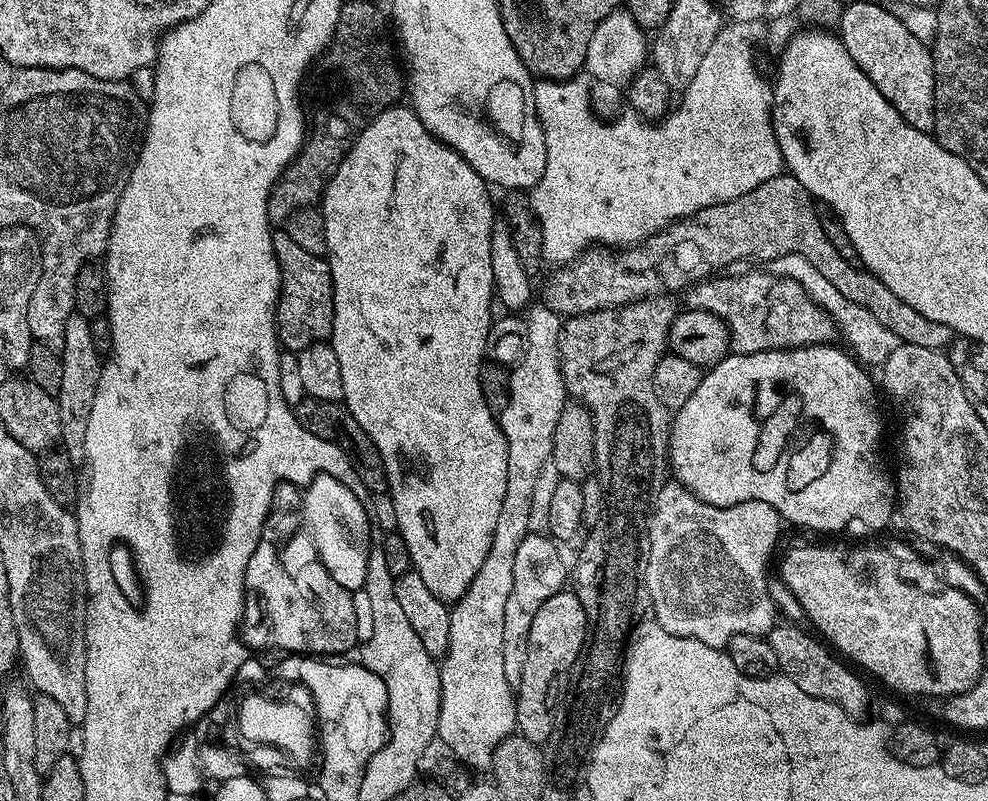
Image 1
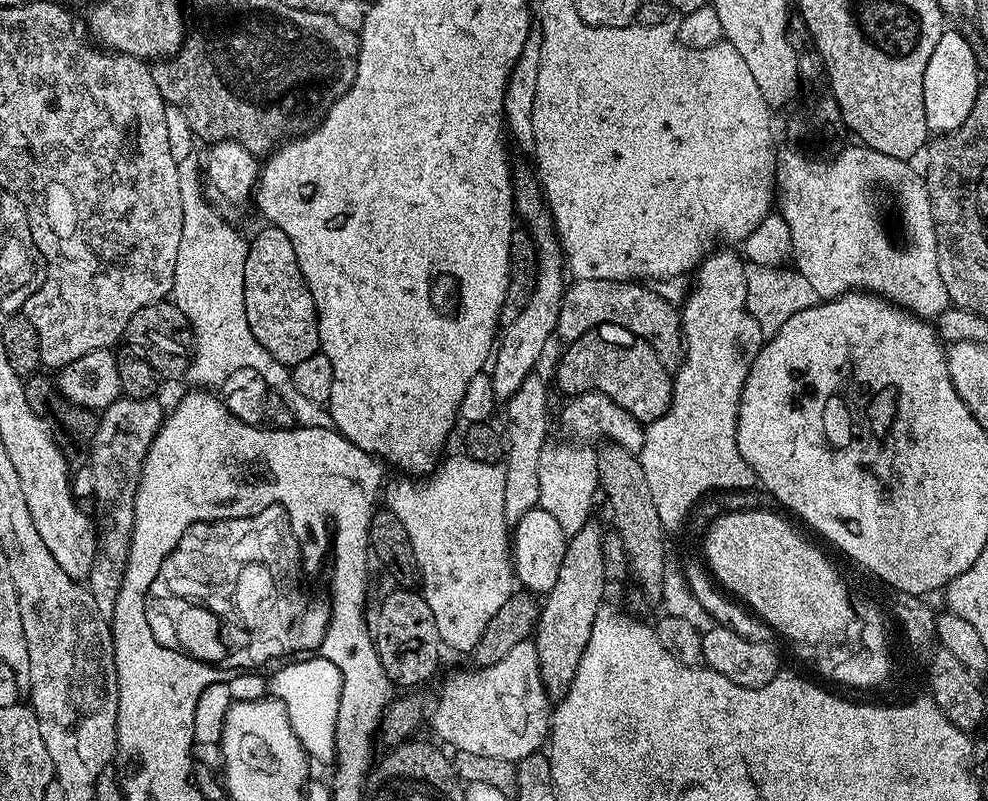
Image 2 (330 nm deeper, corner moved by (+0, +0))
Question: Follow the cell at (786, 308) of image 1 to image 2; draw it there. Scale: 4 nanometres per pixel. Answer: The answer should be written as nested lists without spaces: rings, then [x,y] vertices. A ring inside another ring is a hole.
[[[573,279],[564,289],[564,297],[558,310],[555,335],[561,336],[564,342],[577,340],[582,334],[599,329],[599,324],[613,324],[616,328],[625,328],[633,332],[637,341],[649,344],[658,354],[658,362],[670,370],[679,368],[684,361],[684,330],[682,327],[682,316],[677,305],[666,302],[651,287],[640,282],[630,280],[577,280]]]

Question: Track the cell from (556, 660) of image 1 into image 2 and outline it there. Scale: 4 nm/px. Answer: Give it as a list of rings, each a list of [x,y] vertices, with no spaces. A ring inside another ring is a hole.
[[[595,522],[582,526],[569,539],[562,567],[558,569],[558,582],[543,597],[540,619],[536,622],[534,643],[538,650],[538,670],[542,674],[542,686],[549,701],[558,702],[570,690],[578,662],[582,662],[586,642],[592,639],[594,618],[605,603],[604,555],[602,538],[605,529]]]

